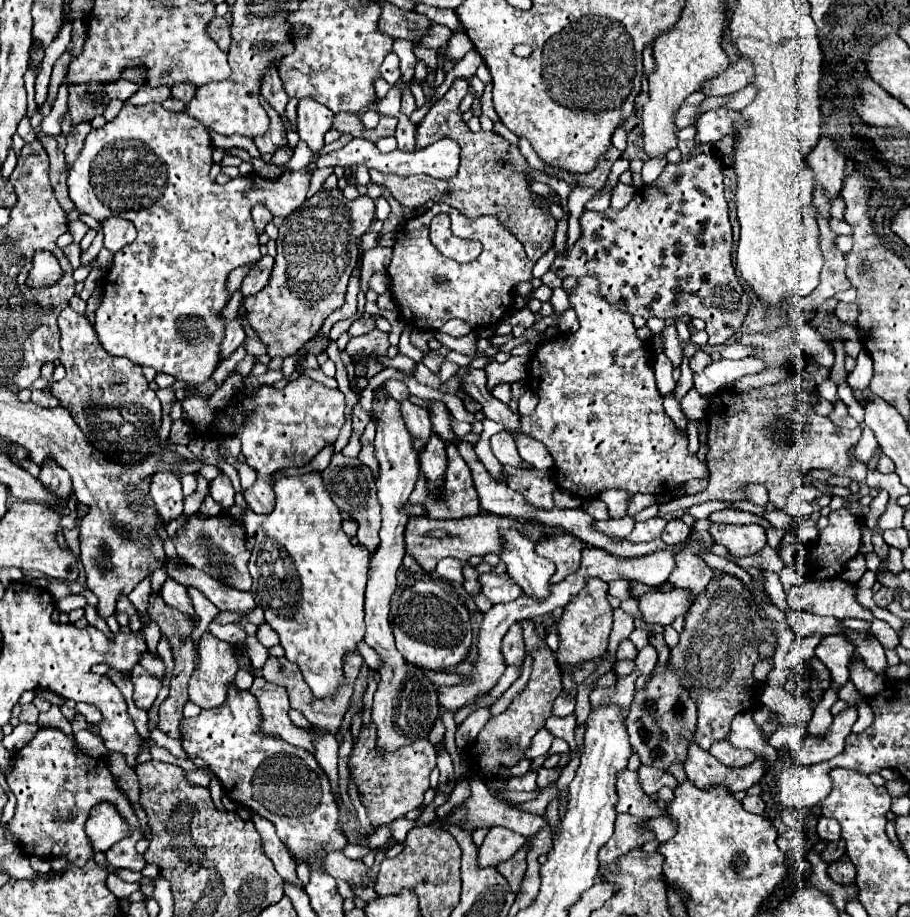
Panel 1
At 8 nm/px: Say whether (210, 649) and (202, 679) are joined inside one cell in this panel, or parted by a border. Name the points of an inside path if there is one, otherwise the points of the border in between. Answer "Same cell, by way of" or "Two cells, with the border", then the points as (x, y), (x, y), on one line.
Same cell, by way of (211, 666)

